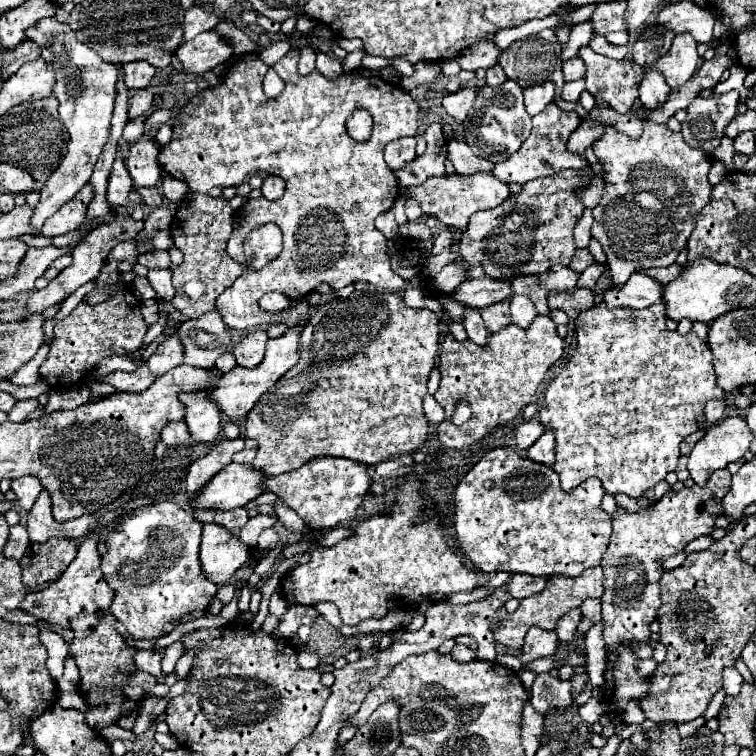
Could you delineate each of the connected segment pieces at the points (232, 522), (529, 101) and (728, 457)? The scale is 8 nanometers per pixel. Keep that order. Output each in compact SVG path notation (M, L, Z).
M235 508L235 510L227 510L227 512L223 512L223 510L199 510L199 512L195 512L195 518L199 522L223 524L231 532L243 528L247 524L247 520L249 520L245 508Z
M545 82L541 86L531 86L531 88L525 88L523 90L523 96L525 96L525 108L531 116L543 112L543 108L553 102L553 90L555 90L555 84L551 82Z
M723 418L711 426L689 454L687 470L697 486L707 484L715 470L745 456L753 436L743 418Z

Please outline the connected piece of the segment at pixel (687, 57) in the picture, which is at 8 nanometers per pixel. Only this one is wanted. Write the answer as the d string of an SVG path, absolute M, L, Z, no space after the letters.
M677 34L669 52L655 60L651 66L641 66L641 74L657 70L665 76L665 82L671 88L679 88L693 76L697 64L699 64L697 42L689 34Z

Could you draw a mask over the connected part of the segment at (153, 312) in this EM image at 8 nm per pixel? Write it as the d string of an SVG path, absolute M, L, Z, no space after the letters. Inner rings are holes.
M143 300L141 312L143 312L143 318L145 318L147 326L153 324L157 320L157 302L155 300Z

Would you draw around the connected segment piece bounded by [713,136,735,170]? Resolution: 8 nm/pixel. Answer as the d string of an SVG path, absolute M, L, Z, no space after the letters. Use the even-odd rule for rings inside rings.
M726 136L721 138L721 146L713 152L713 158L715 160L723 160L725 162L725 166L727 166L727 170L733 170L733 152L735 152L735 148L733 148L733 140Z

